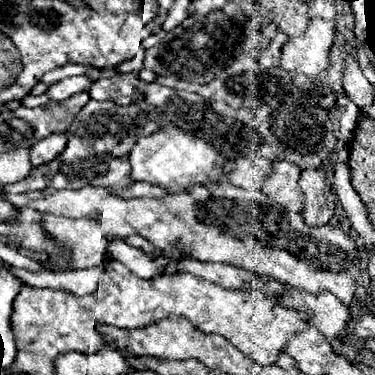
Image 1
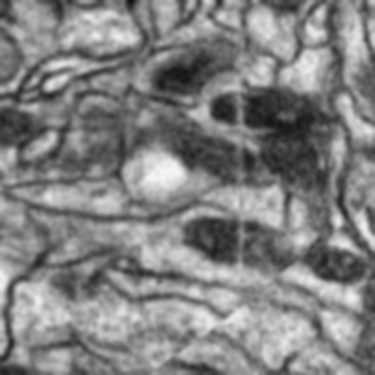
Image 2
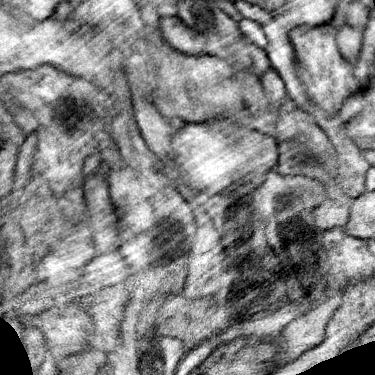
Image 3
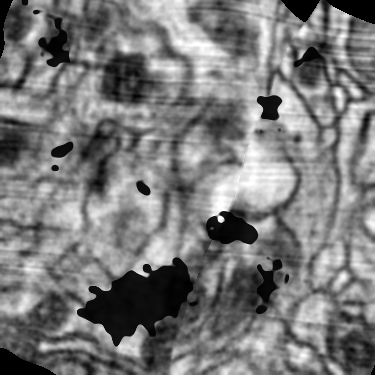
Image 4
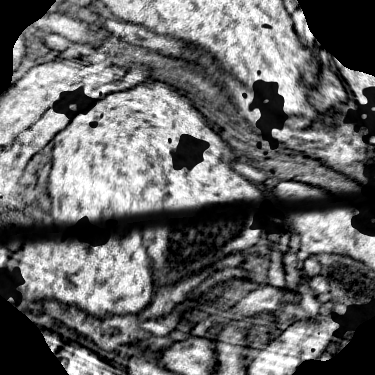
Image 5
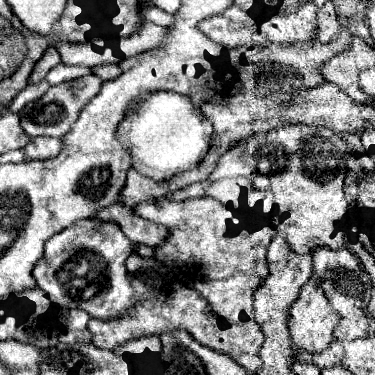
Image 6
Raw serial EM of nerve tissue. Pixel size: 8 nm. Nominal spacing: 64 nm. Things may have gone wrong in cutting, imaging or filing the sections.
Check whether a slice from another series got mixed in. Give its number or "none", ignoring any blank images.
5

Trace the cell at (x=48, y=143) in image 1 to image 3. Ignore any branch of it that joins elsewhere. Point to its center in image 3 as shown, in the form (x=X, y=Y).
(x=178, y=36)

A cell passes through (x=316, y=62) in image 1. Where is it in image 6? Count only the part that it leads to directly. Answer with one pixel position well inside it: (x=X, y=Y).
(x=343, y=69)

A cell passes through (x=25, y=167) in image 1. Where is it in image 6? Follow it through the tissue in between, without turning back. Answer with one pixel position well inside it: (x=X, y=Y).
(x=3, y=135)

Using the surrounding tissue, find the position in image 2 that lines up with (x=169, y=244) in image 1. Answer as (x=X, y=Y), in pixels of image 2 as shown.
(x=158, y=267)

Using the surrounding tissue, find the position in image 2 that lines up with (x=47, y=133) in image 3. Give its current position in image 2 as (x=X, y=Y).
(x=81, y=320)

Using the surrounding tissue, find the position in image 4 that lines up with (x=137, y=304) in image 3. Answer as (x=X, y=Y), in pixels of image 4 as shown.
(x=75, y=257)

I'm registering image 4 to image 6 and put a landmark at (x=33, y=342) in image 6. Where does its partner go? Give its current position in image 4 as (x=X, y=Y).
(x=88, y=8)

